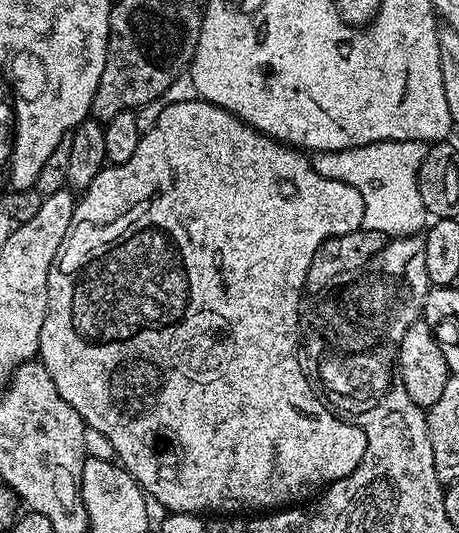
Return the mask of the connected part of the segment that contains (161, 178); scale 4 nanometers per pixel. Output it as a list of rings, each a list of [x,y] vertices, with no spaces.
[[[197,98],[165,104],[162,114],[158,114],[149,129],[143,130],[138,150],[134,150],[130,162],[108,164],[76,201],[70,230],[66,230],[66,238],[62,238],[62,246],[58,246],[56,263],[50,266],[46,322],[42,322],[38,359],[46,366],[50,378],[54,378],[58,394],[78,410],[87,427],[106,436],[113,446],[115,459],[164,510],[197,514],[267,514],[303,505],[313,499],[316,484],[336,480],[336,476],[346,478],[344,472],[360,460],[360,452],[366,452],[366,448],[364,436],[360,436],[356,428],[336,424],[336,420],[326,417],[323,409],[320,409],[320,426],[304,424],[310,416],[300,418],[302,412],[294,410],[294,398],[290,396],[288,348],[290,338],[296,338],[302,326],[294,326],[292,330],[272,330],[268,316],[297,316],[300,309],[274,306],[272,310],[270,304],[297,304],[298,298],[305,295],[304,283],[280,282],[280,274],[307,274],[314,250],[318,250],[322,242],[350,234],[363,223],[362,194],[358,194],[354,186],[346,186],[346,182],[322,178],[301,149],[254,130],[209,100]]]

